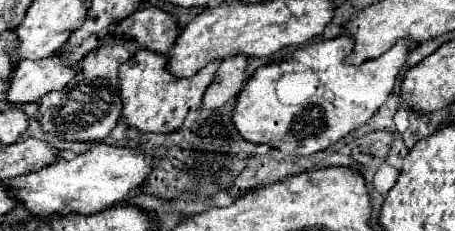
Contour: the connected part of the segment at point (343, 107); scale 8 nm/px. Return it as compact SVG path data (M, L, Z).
M338 36L332 40L322 40L306 48L294 50L286 60L270 62L266 66L260 66L250 80L242 86L238 94L238 104L234 112L234 124L240 130L240 136L244 136L250 142L266 142L274 148L282 150L288 156L312 156L320 150L326 150L352 130L366 124L378 108L388 100L388 96L394 90L396 78L400 70L404 68L404 62L408 54L412 52L416 44L412 40L404 38L398 40L388 52L384 52L378 58L366 60L362 64L346 64L346 58L354 52L354 40L350 36Z

